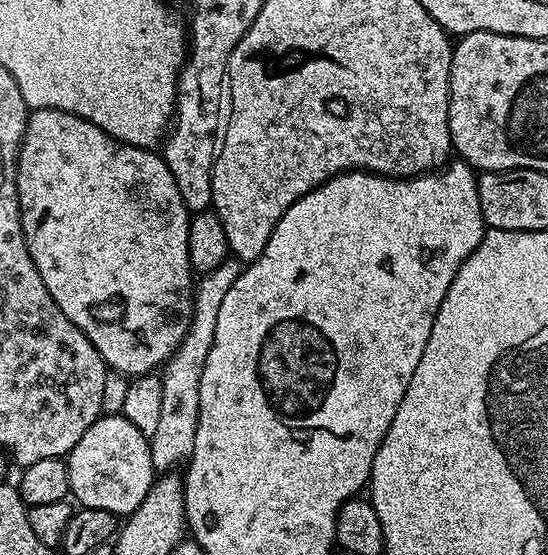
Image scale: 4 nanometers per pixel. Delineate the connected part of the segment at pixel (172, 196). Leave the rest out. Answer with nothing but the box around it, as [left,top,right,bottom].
[16,109,194,377]

